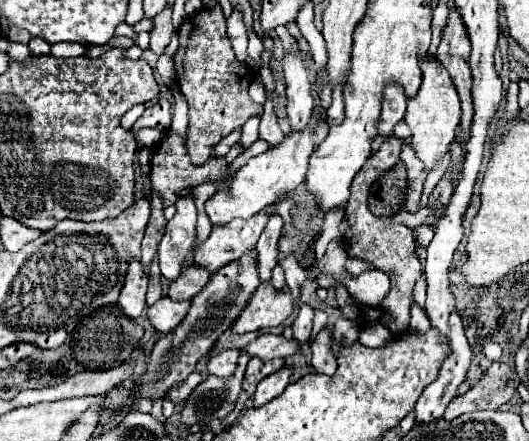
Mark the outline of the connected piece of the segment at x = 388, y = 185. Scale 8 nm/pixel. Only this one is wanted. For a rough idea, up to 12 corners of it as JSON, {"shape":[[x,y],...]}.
{"shape":[[397,163],[373,187],[375,217],[399,213],[407,195],[407,167]]}

